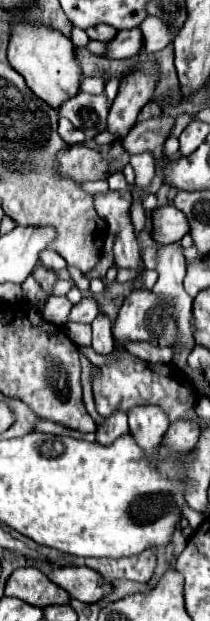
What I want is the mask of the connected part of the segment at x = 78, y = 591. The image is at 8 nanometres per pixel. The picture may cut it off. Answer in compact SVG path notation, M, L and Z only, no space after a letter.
M55 567L47 577L83 603L95 603L111 593L111 583L87 567Z

